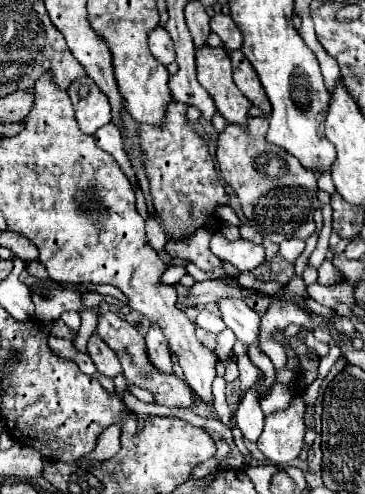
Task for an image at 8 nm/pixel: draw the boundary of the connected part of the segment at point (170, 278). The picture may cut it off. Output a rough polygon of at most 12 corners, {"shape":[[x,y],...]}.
{"shape":[[184,266],[166,268],[160,280],[164,284],[176,285],[186,274]]}

